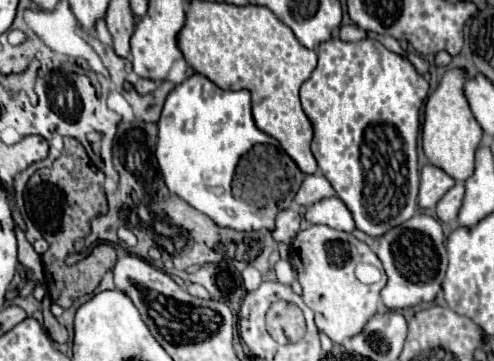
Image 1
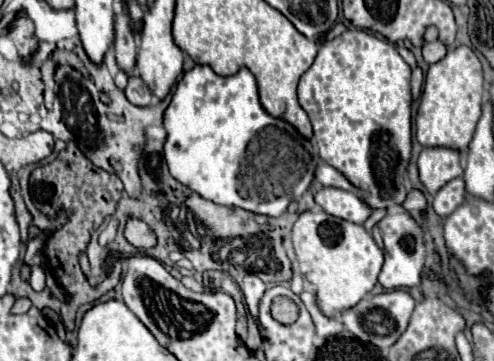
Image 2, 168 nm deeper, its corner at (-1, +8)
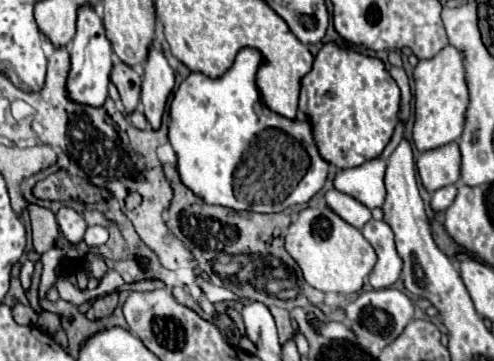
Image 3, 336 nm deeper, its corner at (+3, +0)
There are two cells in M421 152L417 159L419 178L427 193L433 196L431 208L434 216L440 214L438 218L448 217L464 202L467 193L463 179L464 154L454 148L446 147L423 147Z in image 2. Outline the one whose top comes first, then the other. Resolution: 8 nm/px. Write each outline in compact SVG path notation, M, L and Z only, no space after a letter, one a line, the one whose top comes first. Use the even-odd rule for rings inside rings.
M423 147L421 152L417 159L419 178L429 195L435 195L450 180L463 177L463 153L446 147Z
M463 177L454 178L447 184L444 184L438 192L433 195L433 203L431 208L434 216L440 214L438 218L448 217L449 214L455 212L456 208L464 202L467 193Z

